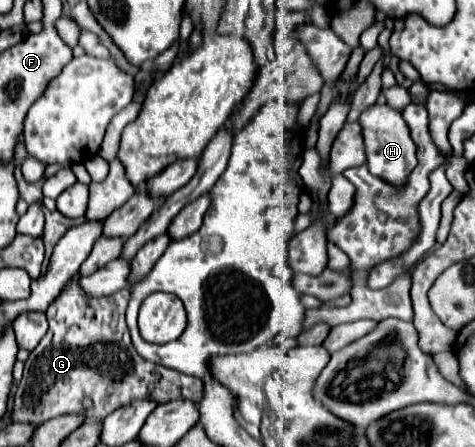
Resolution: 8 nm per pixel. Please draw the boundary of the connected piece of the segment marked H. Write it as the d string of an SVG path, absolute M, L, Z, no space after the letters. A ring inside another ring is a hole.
M373 104L369 108L369 112L363 112L363 116L359 118L359 124L363 126L369 172L397 188L405 186L409 174L417 166L417 156L415 156L415 144L411 140L411 134L409 134L409 128L407 128L403 116L399 112L395 112L393 108L387 108L387 104L383 104L383 106Z

